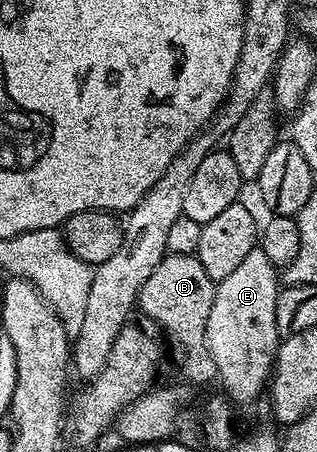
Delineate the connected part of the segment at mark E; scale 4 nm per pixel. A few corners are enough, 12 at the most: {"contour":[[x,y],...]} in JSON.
{"contour":[[253,248],[216,285],[207,346],[234,405],[262,399],[279,270]]}

